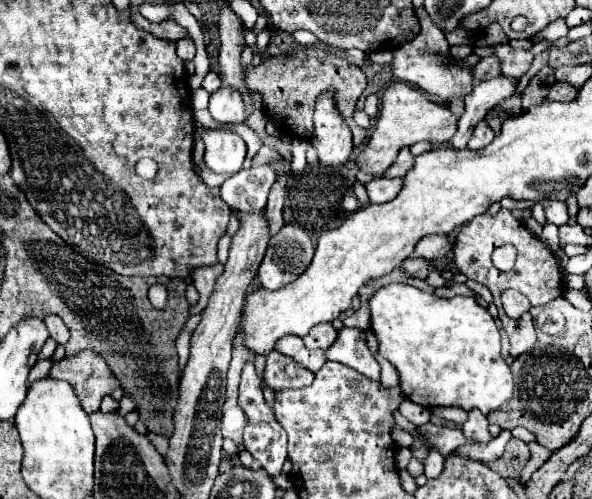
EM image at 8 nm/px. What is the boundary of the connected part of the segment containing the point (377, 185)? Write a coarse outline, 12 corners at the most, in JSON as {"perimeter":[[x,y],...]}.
{"perimeter":[[374,177],[366,183],[370,203],[392,201],[402,179]]}

